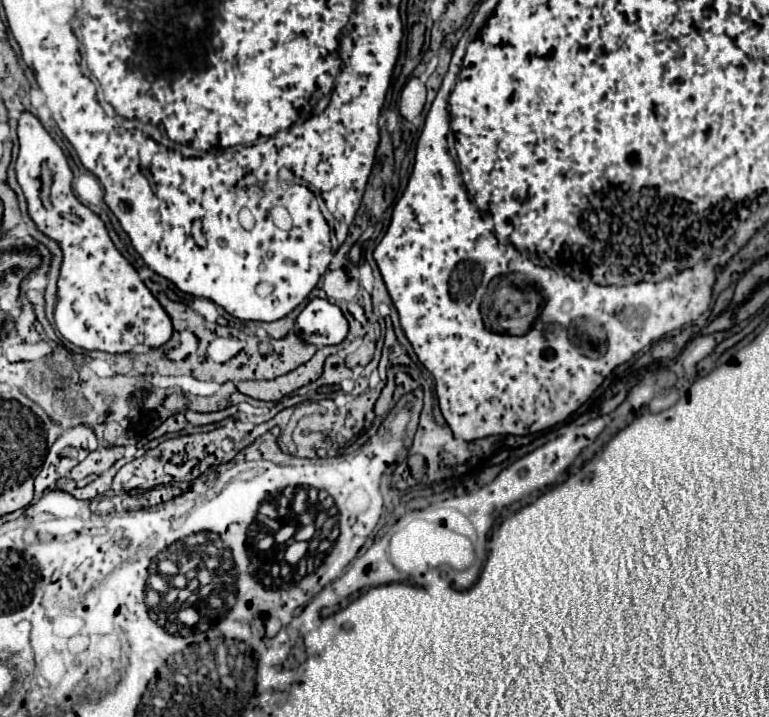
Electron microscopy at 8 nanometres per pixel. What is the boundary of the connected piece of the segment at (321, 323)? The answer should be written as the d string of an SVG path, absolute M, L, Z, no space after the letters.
M313 298L295 322L295 332L317 348L329 344L341 344L347 338L349 322L343 316L341 308L329 304L327 300Z

